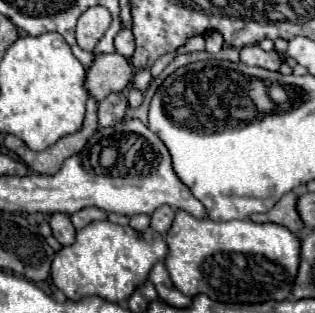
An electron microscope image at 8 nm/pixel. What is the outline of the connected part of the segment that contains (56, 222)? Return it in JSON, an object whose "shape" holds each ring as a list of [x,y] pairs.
{"shape":[[[54,213],[48,219],[50,227],[52,227],[52,235],[58,239],[60,245],[72,245],[74,243],[74,225],[70,223],[70,217],[64,213]]]}

